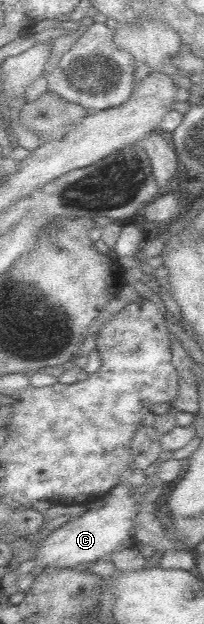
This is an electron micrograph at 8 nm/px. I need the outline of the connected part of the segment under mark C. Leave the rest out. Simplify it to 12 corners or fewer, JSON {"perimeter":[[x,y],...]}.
{"perimeter":[[117,484],[104,506],[41,539],[39,568],[109,558],[134,535],[145,506]]}

